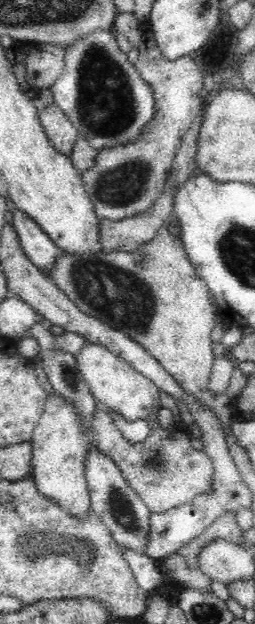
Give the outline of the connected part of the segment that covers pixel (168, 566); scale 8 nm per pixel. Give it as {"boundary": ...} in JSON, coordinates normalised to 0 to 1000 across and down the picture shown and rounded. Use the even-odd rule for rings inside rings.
{"boundary":[[[671,886],[671,889],[647,889],[639,896],[624,896],[624,902],[639,905],[639,918],[647,918],[655,928],[710,934],[725,944],[820,947],[827,928],[804,918],[788,918],[780,912],[741,909],[741,902],[725,899],[718,889]]]}

